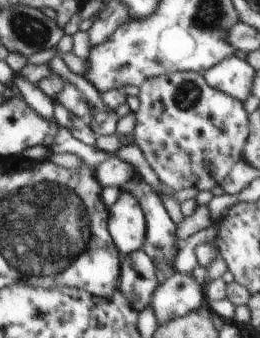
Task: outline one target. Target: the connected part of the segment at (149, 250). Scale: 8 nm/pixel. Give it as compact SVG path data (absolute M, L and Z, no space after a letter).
M139 174L133 176L129 192L137 198L146 218L146 239L142 249L151 258L156 270L168 276L174 272L173 260L181 242L176 224L163 207L160 197Z

